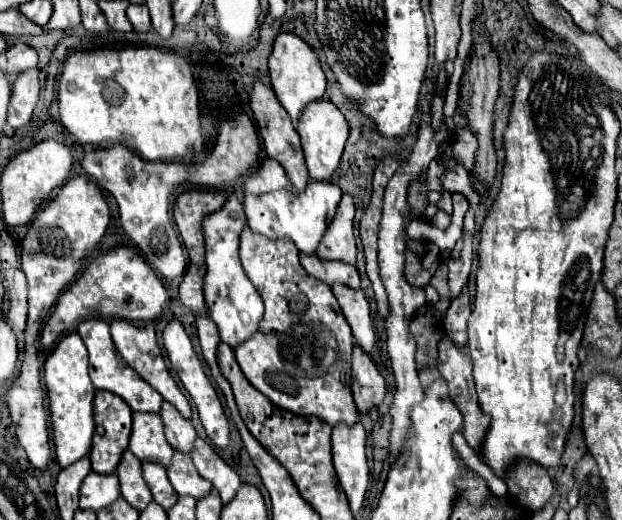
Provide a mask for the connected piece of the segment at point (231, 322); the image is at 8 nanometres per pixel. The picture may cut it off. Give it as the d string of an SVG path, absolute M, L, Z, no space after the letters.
M229 195L227 203L221 211L207 215L203 221L205 229L205 261L207 261L207 275L205 275L205 301L209 307L209 317L215 321L219 329L219 337L223 343L227 343L231 349L241 345L245 339L251 339L251 335L257 331L261 315L263 315L263 301L253 283L247 279L241 261L239 261L239 235L245 229L247 219L241 201L233 195Z

